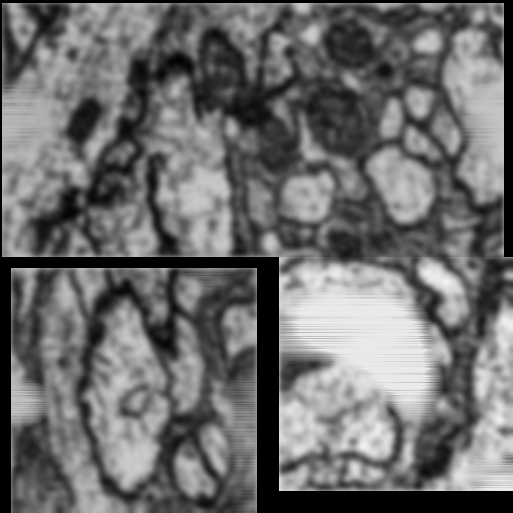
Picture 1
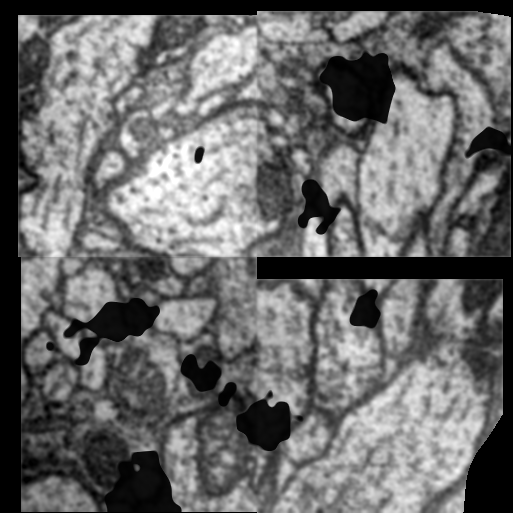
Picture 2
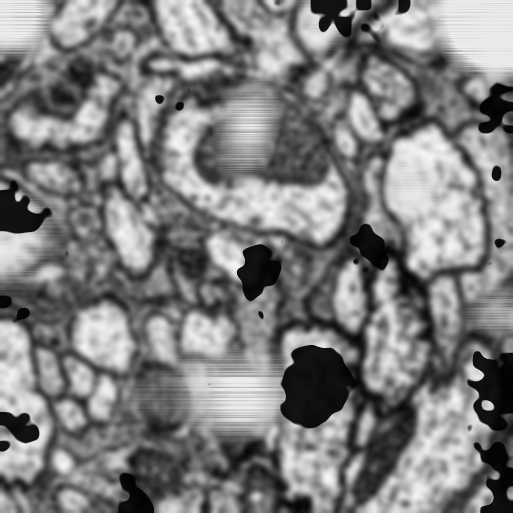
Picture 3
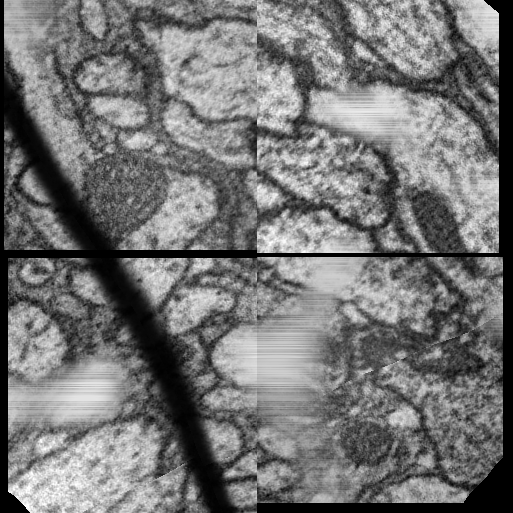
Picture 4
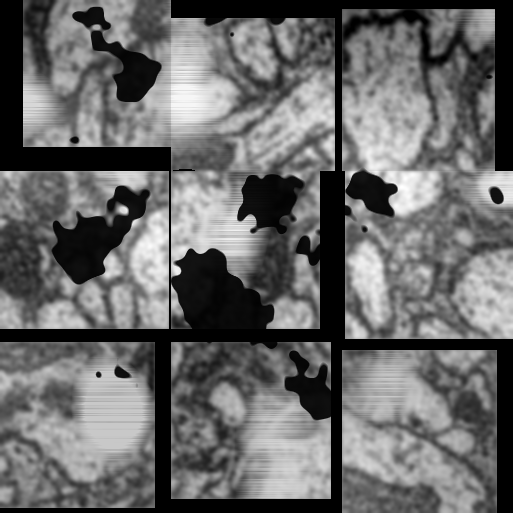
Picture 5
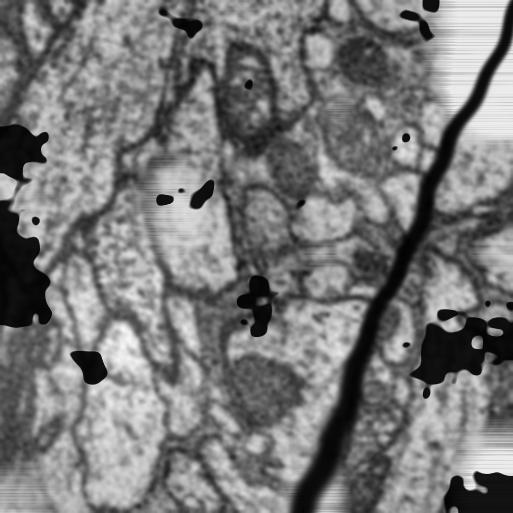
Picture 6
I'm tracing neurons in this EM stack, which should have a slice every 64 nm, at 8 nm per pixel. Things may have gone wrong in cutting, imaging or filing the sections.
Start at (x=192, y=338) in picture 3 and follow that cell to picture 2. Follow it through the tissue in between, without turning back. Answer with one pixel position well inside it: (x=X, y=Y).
(x=185, y=317)

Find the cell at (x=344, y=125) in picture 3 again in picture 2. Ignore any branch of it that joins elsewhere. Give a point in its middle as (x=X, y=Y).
(x=302, y=162)

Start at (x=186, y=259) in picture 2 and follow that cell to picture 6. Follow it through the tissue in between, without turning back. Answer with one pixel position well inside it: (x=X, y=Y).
(x=327, y=281)

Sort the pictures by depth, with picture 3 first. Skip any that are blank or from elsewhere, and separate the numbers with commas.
3, 5, 4, 1, 6, 2

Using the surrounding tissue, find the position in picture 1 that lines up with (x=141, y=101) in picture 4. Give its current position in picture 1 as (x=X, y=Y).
(x=187, y=423)

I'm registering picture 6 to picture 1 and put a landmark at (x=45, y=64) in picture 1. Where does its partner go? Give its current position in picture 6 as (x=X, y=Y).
(x=62, y=56)

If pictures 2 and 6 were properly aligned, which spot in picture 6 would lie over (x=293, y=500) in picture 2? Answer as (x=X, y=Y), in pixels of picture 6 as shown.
(x=141, y=105)

